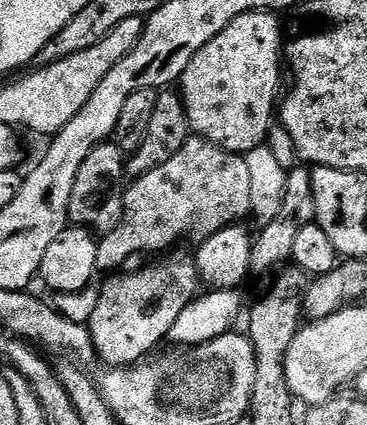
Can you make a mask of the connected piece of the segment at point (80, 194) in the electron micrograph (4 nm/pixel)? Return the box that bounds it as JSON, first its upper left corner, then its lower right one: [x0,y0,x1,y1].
[70,141,127,236]

